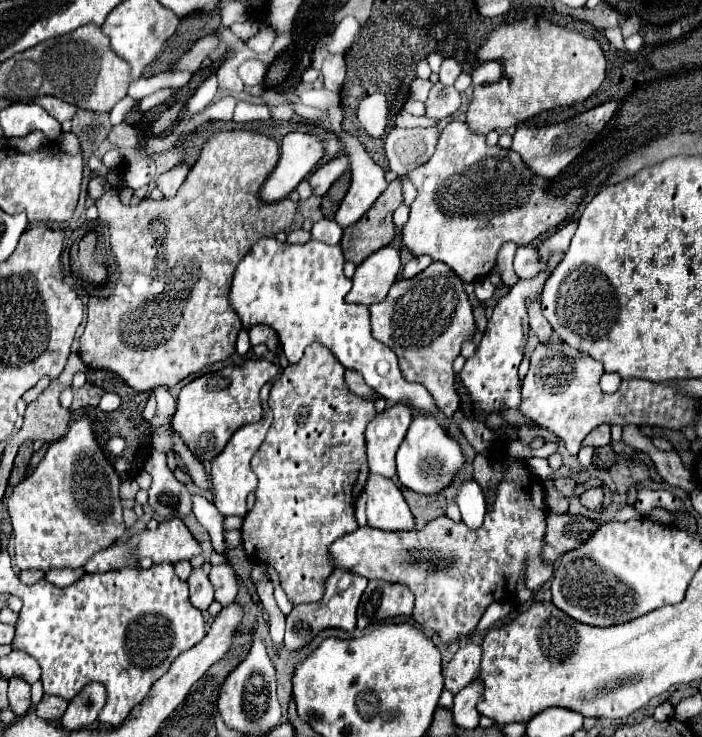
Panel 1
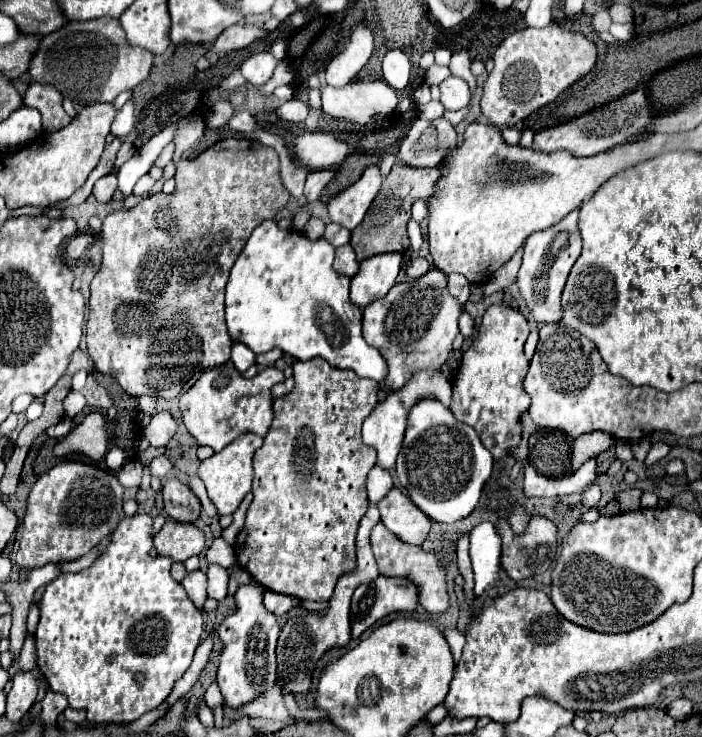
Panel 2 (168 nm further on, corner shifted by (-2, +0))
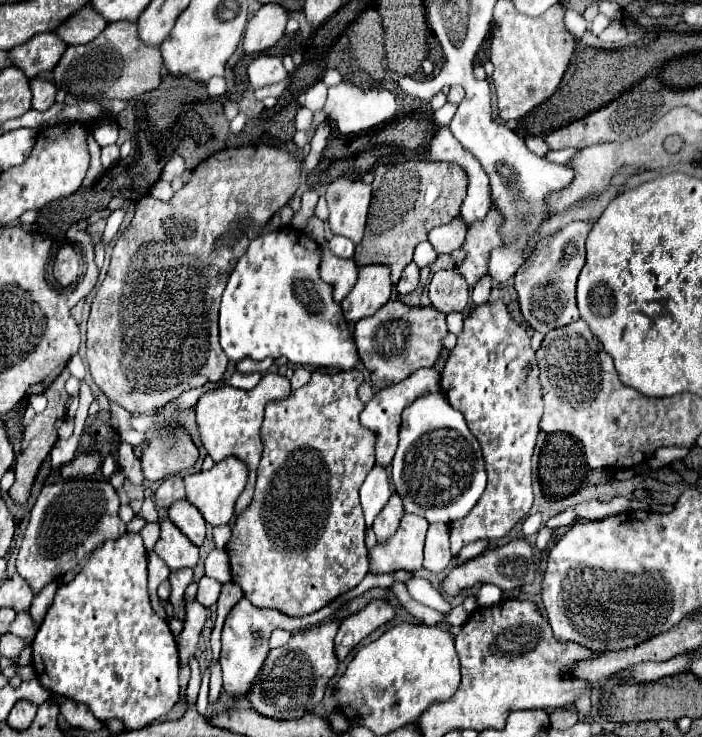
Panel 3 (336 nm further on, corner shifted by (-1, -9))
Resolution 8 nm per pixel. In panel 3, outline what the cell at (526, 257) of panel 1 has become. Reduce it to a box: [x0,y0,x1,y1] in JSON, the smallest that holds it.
[515,222,591,334]

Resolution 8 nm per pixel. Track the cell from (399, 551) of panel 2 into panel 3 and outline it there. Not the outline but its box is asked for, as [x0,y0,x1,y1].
[373,494,405,542]

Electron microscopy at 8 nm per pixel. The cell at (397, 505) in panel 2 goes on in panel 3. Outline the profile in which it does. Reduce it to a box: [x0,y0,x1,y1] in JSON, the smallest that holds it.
[369,514,429,576]

